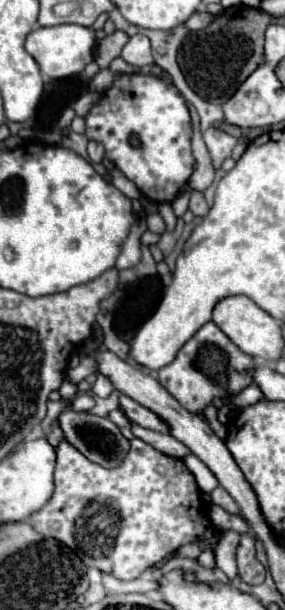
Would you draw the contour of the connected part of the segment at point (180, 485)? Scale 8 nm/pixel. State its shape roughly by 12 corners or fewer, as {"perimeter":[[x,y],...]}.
{"perimeter":[[136,437],[106,469],[66,439],[26,521],[130,581],[216,549],[194,475]]}

